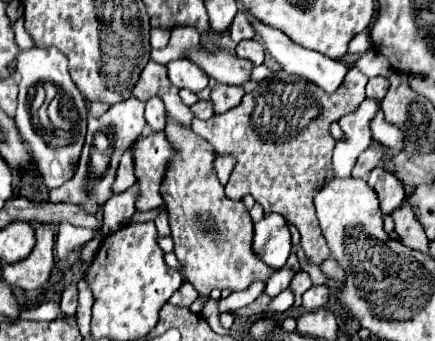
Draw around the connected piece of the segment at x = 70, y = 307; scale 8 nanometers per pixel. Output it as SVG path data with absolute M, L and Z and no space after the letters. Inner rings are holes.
M67 284L61 292L61 310L65 314L75 314L77 312L77 286L75 284Z

